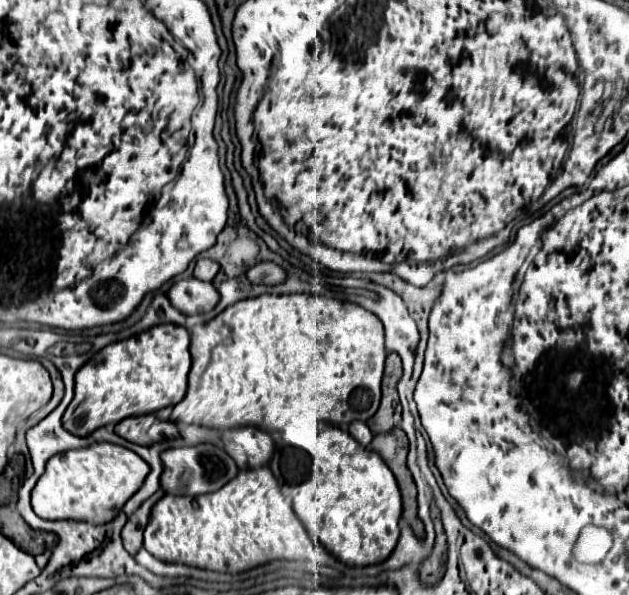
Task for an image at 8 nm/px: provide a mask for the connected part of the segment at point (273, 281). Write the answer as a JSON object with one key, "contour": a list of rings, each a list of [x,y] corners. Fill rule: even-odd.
{"contour":[[[260,261],[260,263],[252,265],[246,271],[246,277],[254,285],[258,285],[258,283],[262,283],[262,285],[278,285],[278,283],[282,283],[286,279],[286,271],[280,265],[272,263],[272,261]]]}

